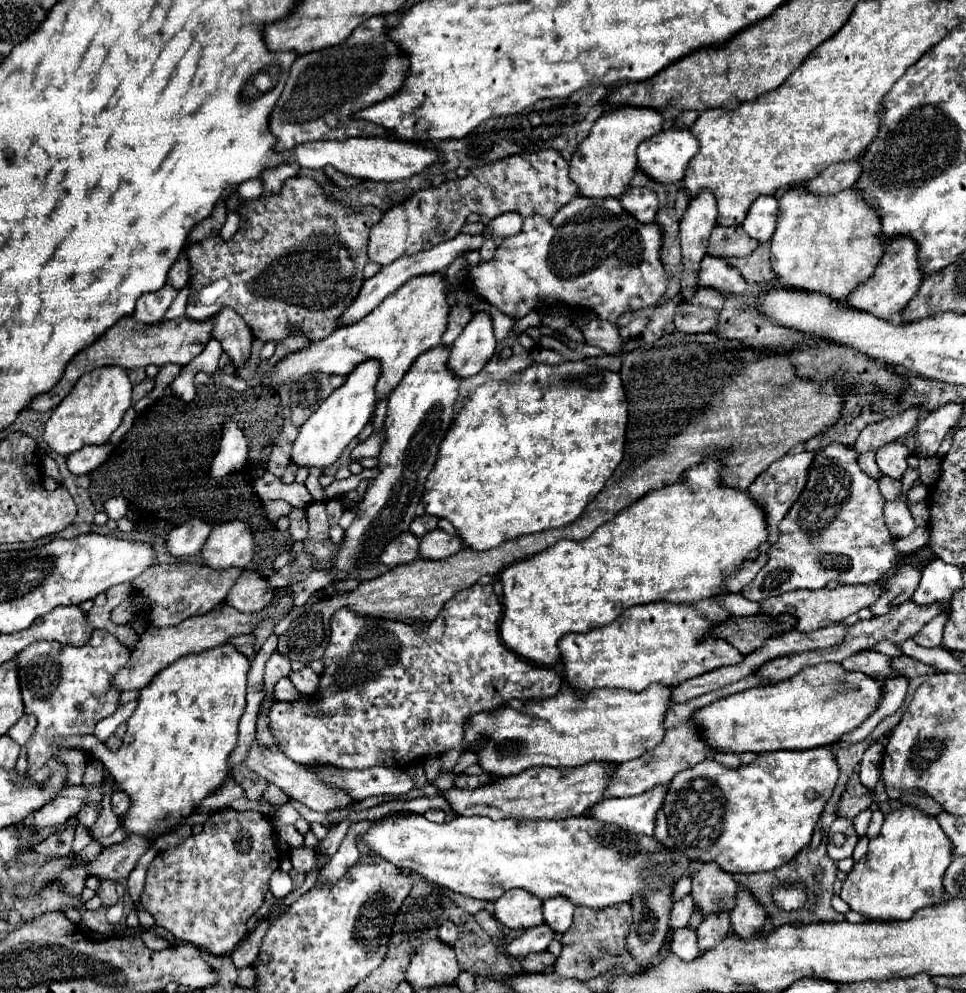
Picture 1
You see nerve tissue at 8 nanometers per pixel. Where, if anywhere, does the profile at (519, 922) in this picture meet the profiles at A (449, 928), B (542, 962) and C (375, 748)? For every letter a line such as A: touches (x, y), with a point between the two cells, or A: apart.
A: apart
B: apart
C: apart

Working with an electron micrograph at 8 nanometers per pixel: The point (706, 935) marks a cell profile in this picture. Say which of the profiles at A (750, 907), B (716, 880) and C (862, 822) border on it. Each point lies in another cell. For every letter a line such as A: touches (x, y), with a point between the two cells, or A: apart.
A: touches (730, 921)
B: touches (716, 912)
C: apart

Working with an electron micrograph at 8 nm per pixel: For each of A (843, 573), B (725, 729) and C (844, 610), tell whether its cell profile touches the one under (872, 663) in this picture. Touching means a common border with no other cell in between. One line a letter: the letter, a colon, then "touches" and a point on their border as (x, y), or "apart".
A: apart
B: touches (861, 672)
C: apart

